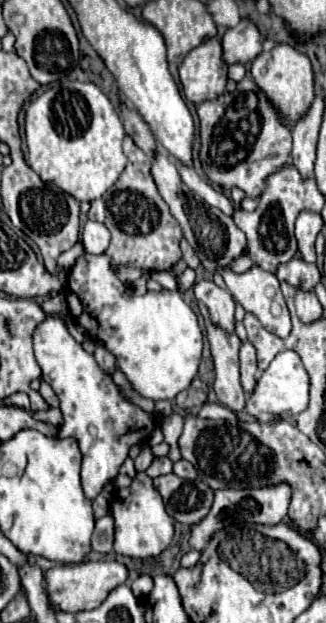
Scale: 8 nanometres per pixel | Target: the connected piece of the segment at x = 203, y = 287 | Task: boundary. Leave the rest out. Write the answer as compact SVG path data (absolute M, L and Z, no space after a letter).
M204 279L194 285L194 295L208 307L216 325L226 331L234 331L234 297L228 293L228 289L222 289L214 281Z

